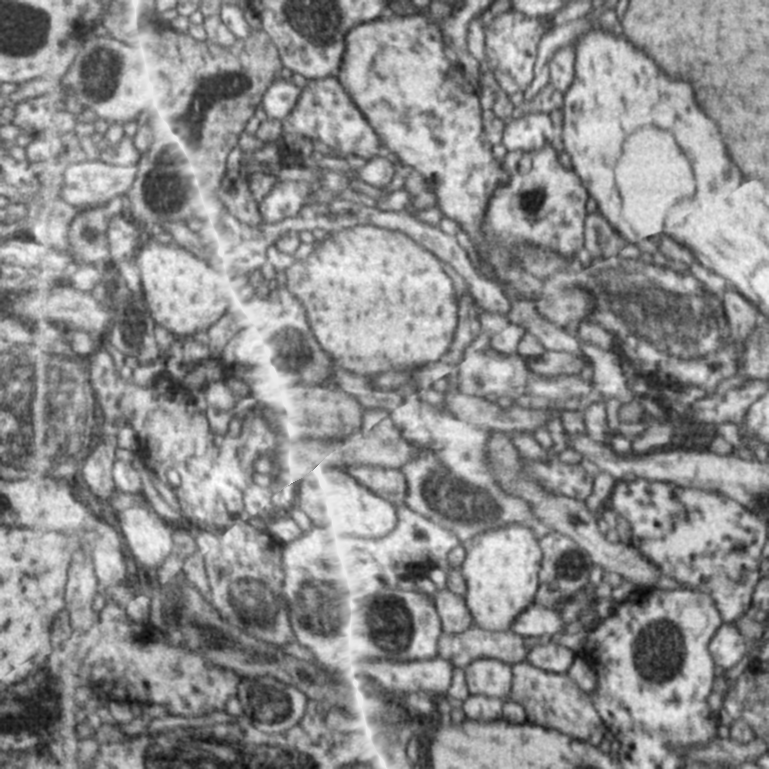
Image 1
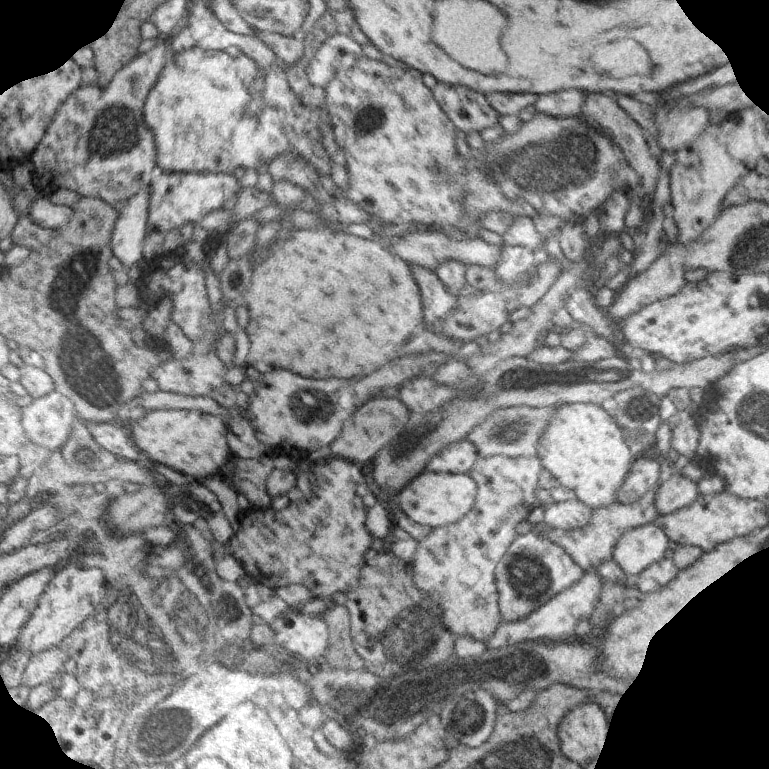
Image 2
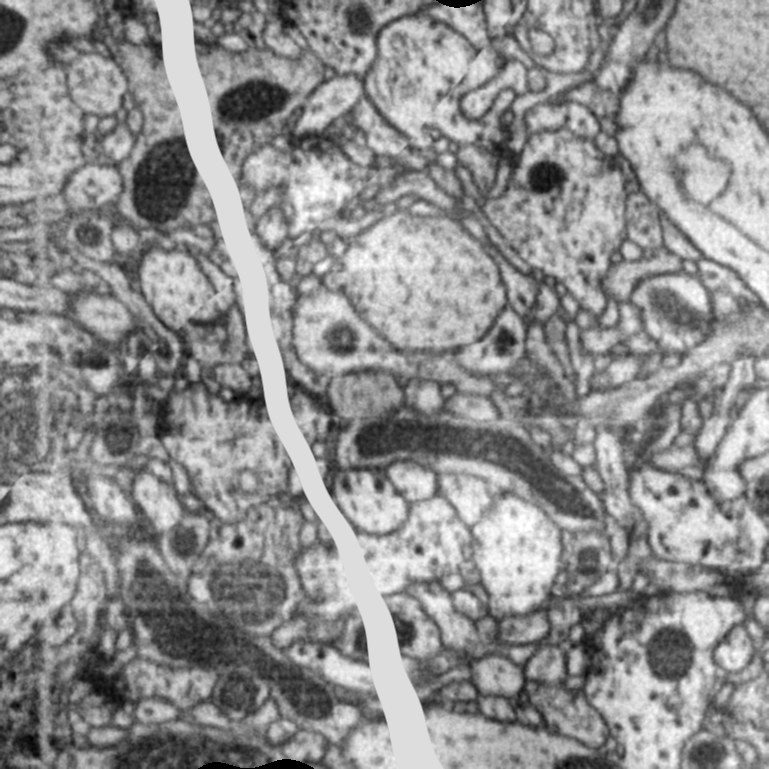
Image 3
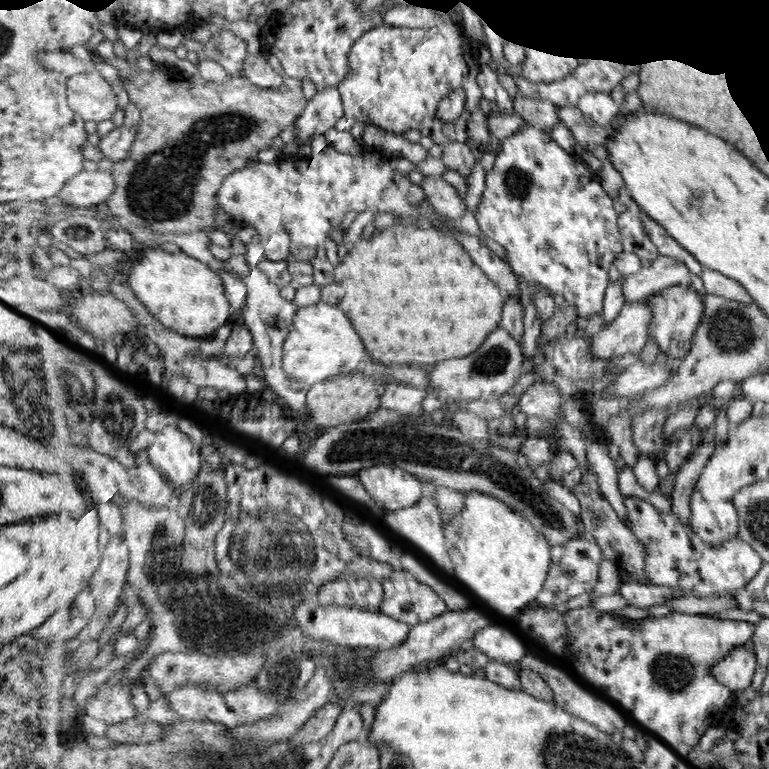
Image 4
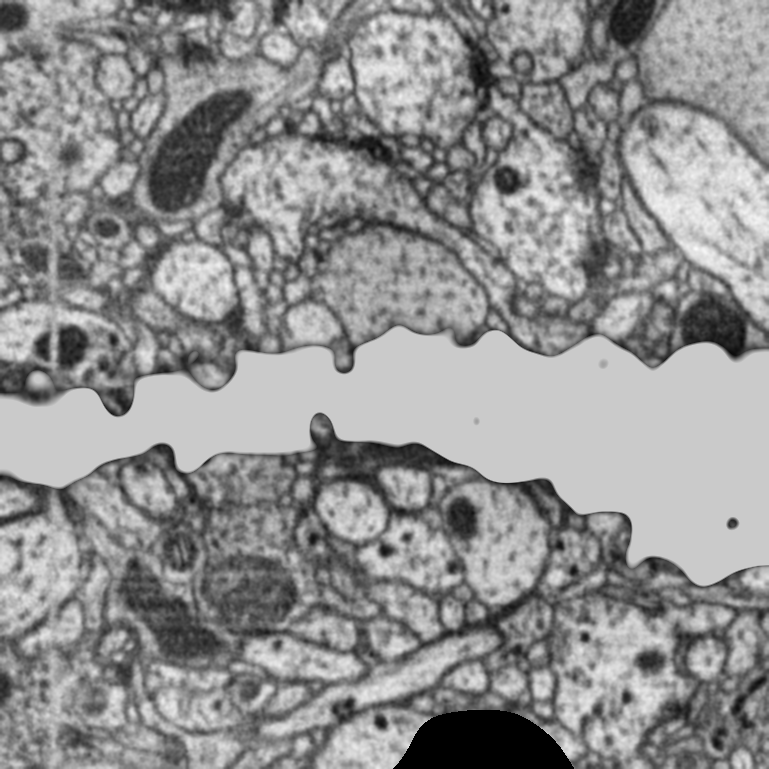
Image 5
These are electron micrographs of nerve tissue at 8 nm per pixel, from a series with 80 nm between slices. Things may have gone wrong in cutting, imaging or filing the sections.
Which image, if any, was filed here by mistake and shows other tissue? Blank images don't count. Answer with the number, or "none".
none

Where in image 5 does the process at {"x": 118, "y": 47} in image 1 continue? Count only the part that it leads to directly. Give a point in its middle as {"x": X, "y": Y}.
{"x": 116, "y": 75}

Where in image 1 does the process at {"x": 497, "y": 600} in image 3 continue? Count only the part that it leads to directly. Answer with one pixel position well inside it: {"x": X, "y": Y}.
{"x": 504, "y": 563}

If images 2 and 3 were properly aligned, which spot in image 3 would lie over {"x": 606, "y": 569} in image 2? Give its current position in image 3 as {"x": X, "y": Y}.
{"x": 463, "y": 674}

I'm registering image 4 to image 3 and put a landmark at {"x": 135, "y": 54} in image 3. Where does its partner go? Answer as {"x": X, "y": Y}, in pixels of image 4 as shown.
{"x": 135, "y": 66}

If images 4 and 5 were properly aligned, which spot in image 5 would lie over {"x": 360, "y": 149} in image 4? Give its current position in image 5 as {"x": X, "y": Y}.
{"x": 355, "y": 147}

